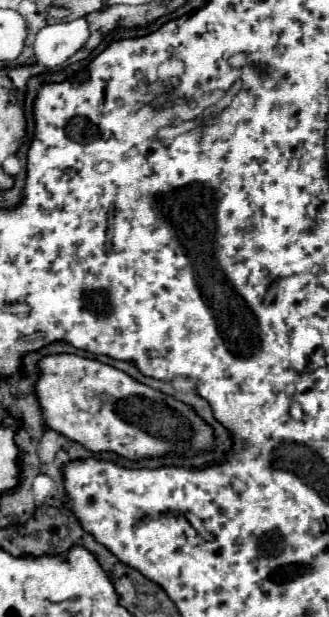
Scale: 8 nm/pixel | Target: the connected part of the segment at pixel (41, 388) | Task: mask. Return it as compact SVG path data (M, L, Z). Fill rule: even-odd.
M50 354L44 356L38 366L40 376L34 382L34 394L38 398L44 424L92 452L116 452L128 460L138 460L142 456L162 456L168 452L190 456L214 446L212 428L190 406L136 382L122 370L76 354Z

